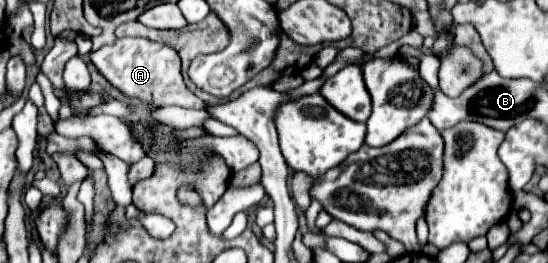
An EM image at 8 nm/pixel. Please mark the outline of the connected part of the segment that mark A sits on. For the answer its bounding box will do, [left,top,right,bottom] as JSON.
[90,37,206,109]

